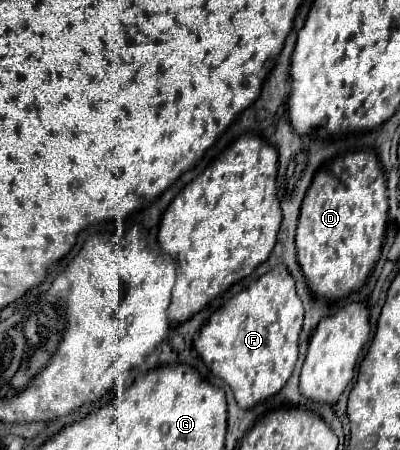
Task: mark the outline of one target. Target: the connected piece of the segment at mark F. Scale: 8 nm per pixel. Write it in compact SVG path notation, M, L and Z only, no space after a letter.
M277 265L229 299L195 335L195 349L209 371L223 379L241 409L251 409L281 391L297 361L303 305L287 267Z

